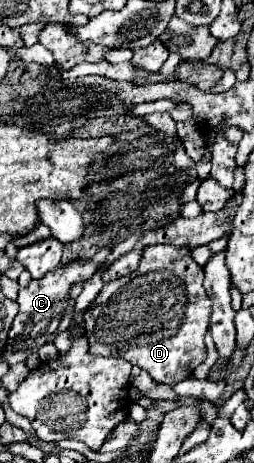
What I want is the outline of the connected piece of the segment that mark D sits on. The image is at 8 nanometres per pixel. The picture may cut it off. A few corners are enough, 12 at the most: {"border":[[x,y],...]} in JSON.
{"border":[[151,245],[85,313],[93,355],[175,385],[207,357],[189,249]]}

